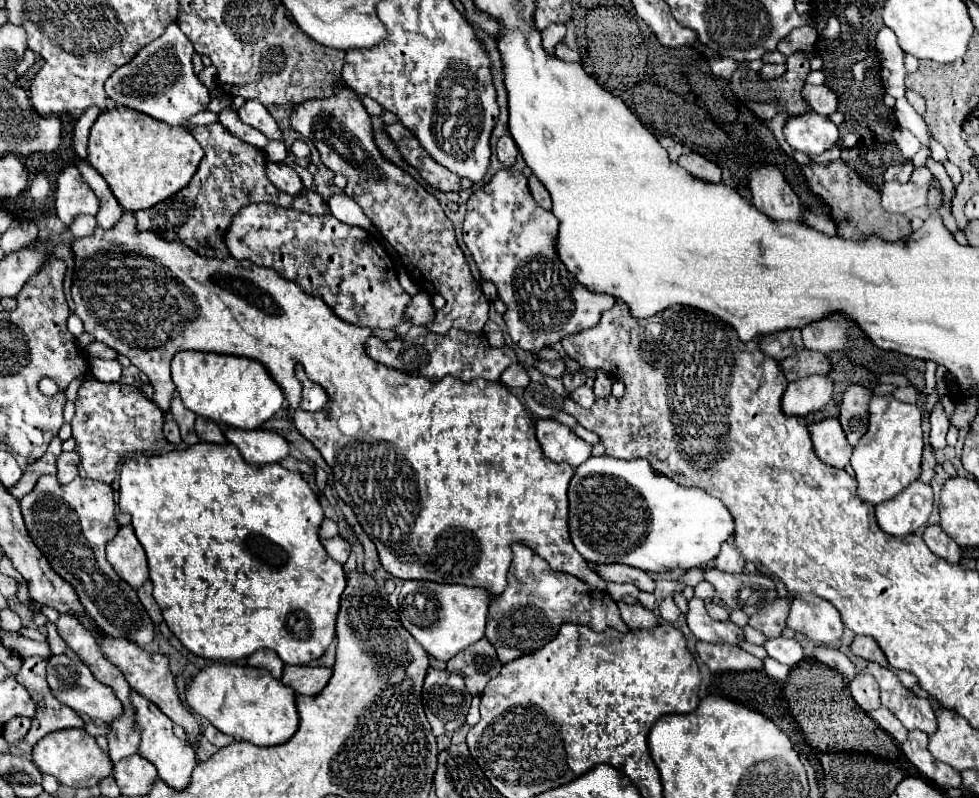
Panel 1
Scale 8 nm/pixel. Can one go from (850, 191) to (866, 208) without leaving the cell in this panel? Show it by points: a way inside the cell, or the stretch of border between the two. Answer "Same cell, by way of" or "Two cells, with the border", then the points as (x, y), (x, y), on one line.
Same cell, by way of (856, 200)

